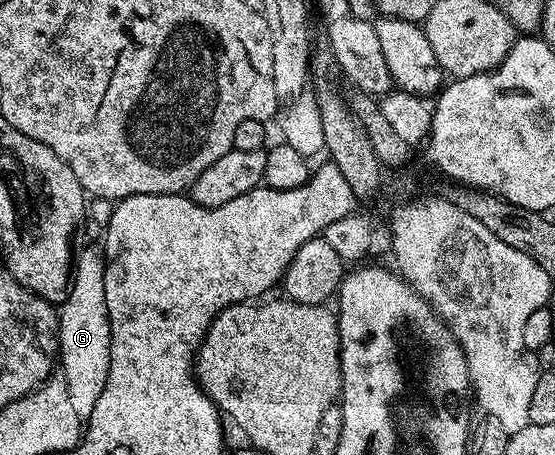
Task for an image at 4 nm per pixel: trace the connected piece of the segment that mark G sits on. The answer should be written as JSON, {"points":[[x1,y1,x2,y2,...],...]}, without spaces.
{"points":[[86,246,77,251,74,259,74,276,68,296,58,310,58,348,60,377,68,388,68,396,76,416,83,420,92,416,104,384,108,384,108,364,112,356,108,304,104,304,104,268,106,255,103,247]]}

